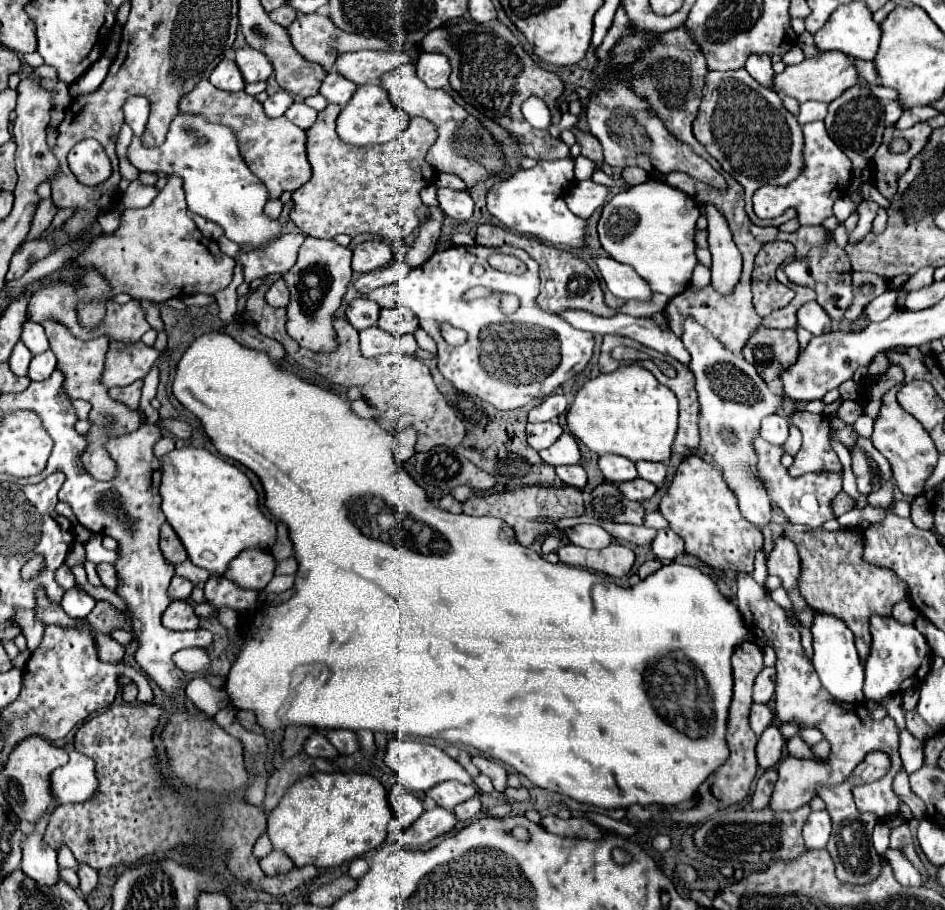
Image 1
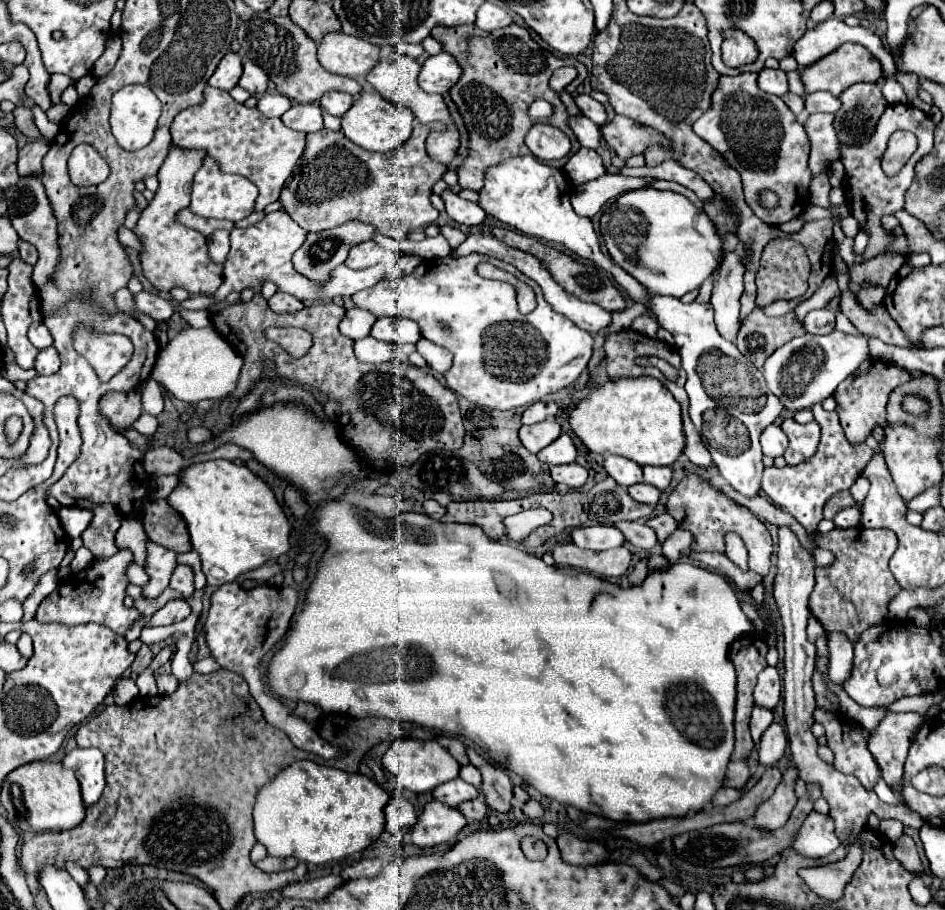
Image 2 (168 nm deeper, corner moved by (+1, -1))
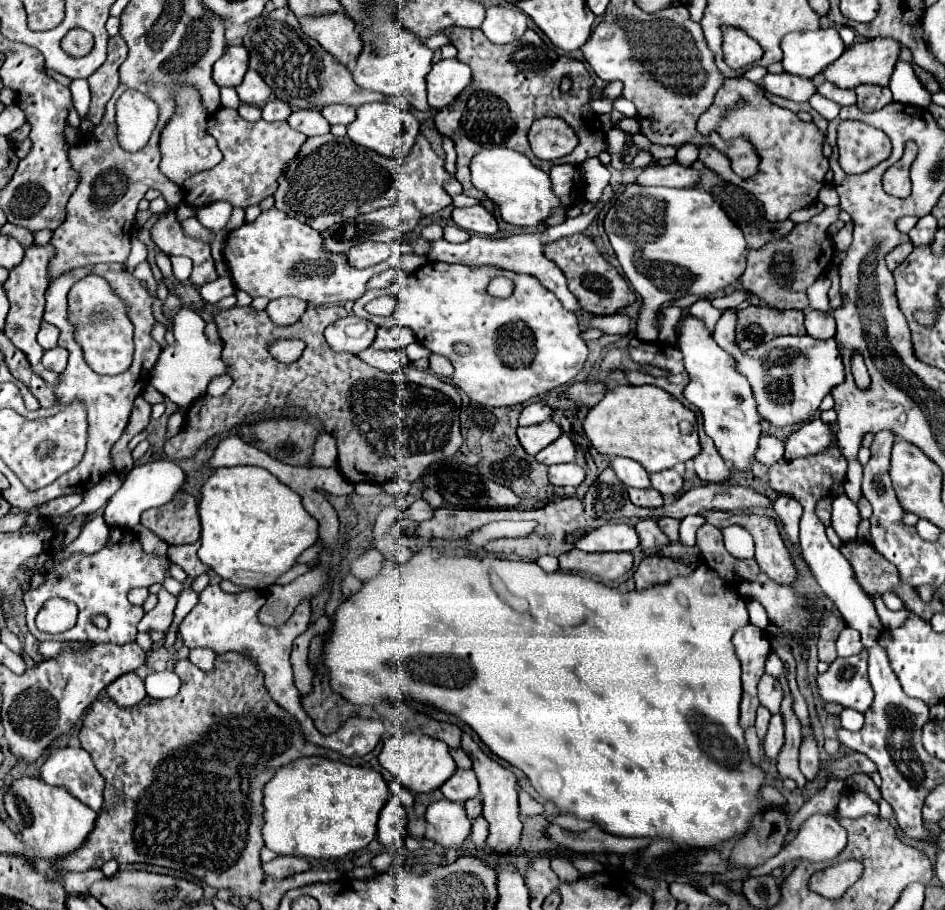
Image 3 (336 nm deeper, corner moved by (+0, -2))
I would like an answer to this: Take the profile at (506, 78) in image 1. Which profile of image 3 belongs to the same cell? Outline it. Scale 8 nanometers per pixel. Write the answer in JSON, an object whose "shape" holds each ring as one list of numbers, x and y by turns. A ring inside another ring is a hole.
{"shape":[[448,28,444,30,444,34,458,48,456,58,474,70,470,86,454,100,454,104,450,104,448,108,440,110,434,116,436,130,448,134,456,144,456,152,458,152,456,178,460,180,466,196,478,200,486,198,482,192,478,192,472,186,470,170,468,170,470,158,482,148,498,144,498,146,518,150,526,154,530,160,534,160,526,136,530,124,542,116,560,116,578,132,580,144,570,154,568,162,572,160,572,164,578,166,586,158,598,156,608,150,606,132,602,130,598,116,590,108,590,90,594,86,594,80,580,60,556,54,550,46,544,44,544,40,534,30,528,30,520,42,512,42,508,46,492,44,482,30],[536,72,538,72,538,96,534,96,532,92,532,80,536,78],[564,76,572,80,572,88,568,92,560,90,560,80]]}

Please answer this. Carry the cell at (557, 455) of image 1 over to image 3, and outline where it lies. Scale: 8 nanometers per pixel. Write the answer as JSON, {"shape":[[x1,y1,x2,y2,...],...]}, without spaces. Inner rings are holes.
{"shape":[[562,434,558,440,554,440,554,444,550,444,550,448,544,448,542,452,538,452,536,460,546,466,574,462,574,444,566,434]]}

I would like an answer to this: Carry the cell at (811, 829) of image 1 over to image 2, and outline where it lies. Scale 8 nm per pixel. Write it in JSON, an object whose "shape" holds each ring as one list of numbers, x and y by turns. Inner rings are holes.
{"shape":[[811,811,797,833,793,849,797,849,801,855,817,859,829,855,837,847,839,847,839,839,835,835,833,819,829,815]]}

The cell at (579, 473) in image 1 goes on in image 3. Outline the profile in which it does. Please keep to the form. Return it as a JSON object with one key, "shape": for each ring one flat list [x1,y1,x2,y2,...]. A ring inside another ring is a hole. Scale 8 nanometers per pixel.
{"shape":[[568,462,568,464,556,464,548,468,548,478,554,486,572,486,578,488,584,480,586,472,584,468,580,468,576,462]]}

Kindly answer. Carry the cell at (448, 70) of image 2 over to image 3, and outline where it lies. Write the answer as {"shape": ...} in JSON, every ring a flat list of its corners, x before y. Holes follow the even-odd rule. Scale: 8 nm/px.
{"shape":[[456,58,440,60,428,74,428,104,434,110,446,108,470,84,470,68]]}

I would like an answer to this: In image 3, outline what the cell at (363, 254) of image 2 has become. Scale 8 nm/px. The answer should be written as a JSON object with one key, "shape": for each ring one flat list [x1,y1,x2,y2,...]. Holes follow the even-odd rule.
{"shape":[[360,242,350,248,348,262,354,268,368,268,374,266,390,256,390,246,384,242]]}

